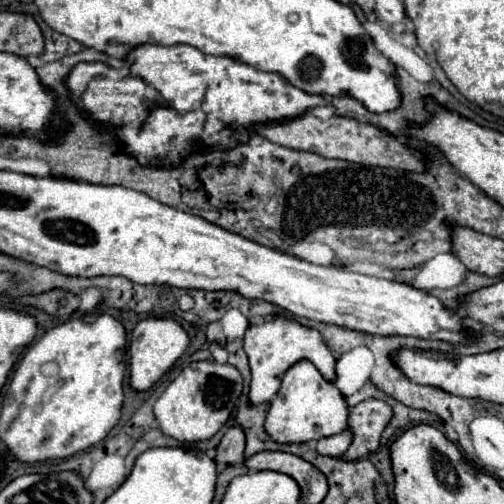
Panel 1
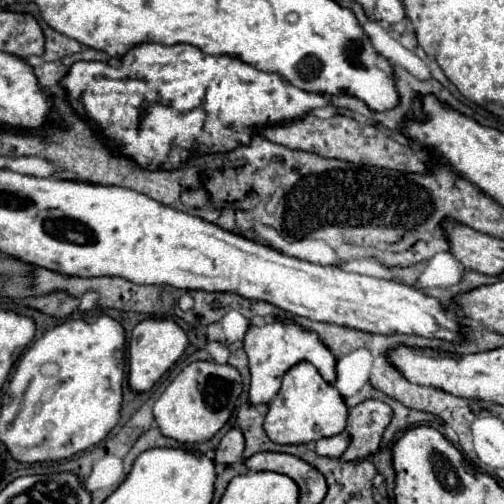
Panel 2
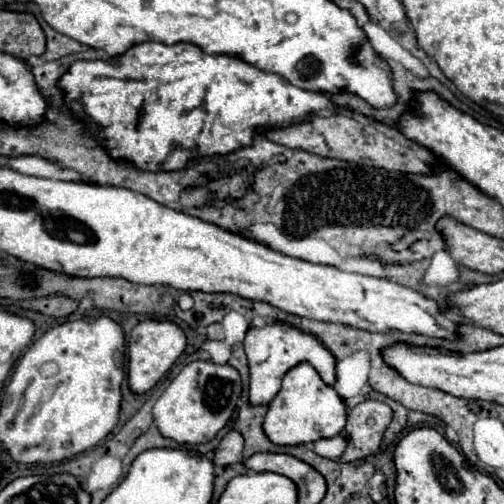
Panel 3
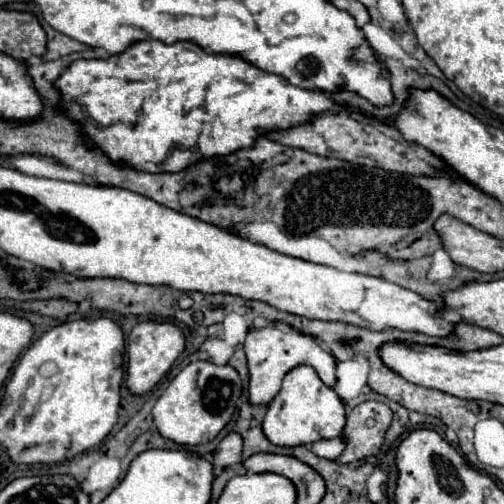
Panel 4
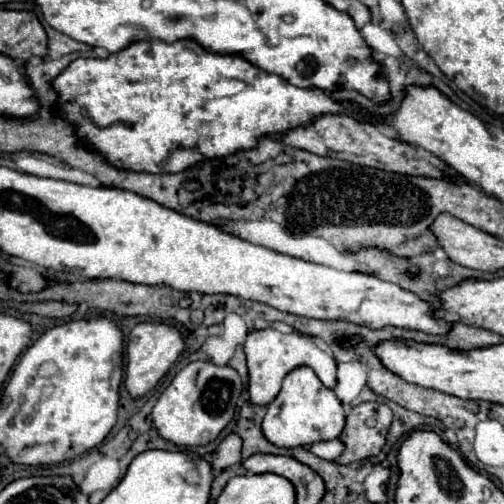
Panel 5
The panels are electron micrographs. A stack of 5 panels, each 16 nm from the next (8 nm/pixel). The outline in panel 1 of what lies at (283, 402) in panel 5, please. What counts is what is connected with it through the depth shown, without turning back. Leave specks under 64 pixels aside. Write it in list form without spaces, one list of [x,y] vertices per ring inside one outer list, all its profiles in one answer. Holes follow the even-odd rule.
[[[300,360],[290,366],[282,378],[282,388],[270,402],[266,416],[266,432],[276,442],[310,442],[324,436],[334,436],[348,426],[348,404],[342,392],[328,382],[310,360]]]

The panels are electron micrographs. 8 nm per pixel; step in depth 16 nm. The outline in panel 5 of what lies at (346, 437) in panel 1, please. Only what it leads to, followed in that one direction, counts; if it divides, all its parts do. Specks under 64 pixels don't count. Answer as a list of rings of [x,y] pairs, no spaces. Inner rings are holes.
[[[334,438],[334,440],[322,440],[322,442],[312,444],[310,450],[312,450],[316,456],[324,458],[324,460],[336,460],[336,458],[342,454],[344,444],[342,444],[340,438]]]

